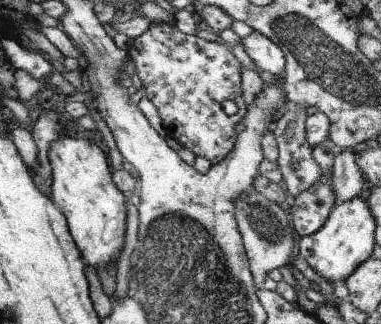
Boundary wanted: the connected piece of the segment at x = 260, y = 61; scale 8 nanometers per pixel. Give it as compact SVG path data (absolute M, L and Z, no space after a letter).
M253 30L250 36L243 39L243 46L259 70L282 78L286 62L282 50L275 43Z

